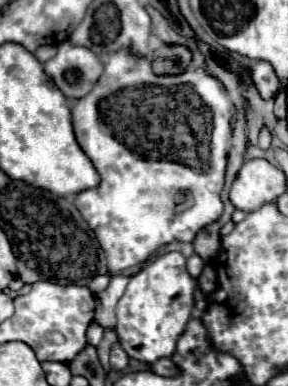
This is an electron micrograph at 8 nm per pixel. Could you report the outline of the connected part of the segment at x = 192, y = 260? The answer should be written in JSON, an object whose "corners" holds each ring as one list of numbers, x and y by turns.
{"corners":[[191,255,191,257,187,259,187,269,189,269,189,275,197,279,197,277,201,275,201,271,203,271,203,265,205,265,205,263,203,263,203,259,201,259,199,255]]}

